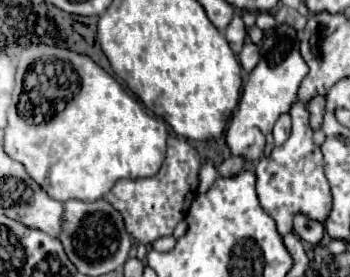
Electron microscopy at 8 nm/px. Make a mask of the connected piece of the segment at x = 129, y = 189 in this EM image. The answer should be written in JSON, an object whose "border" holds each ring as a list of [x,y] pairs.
{"border":[[[168,137],[168,151],[162,169],[150,179],[120,179],[104,199],[120,211],[126,231],[140,243],[150,245],[160,237],[172,235],[178,221],[182,221],[198,193],[198,175],[202,159],[196,149],[182,137]]]}

